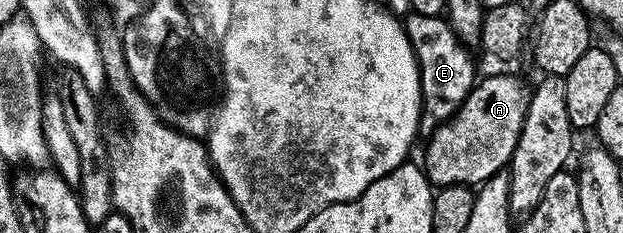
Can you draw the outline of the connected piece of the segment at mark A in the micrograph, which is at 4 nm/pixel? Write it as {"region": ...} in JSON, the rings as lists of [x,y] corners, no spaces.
{"region":[[[495,73],[492,77],[480,80],[461,103],[454,115],[439,125],[426,138],[427,150],[423,153],[421,168],[430,179],[432,186],[465,185],[478,187],[493,175],[504,172],[511,164],[513,151],[517,151],[517,141],[521,139],[521,131],[531,102],[531,89],[519,77],[510,77],[507,73]]]}

